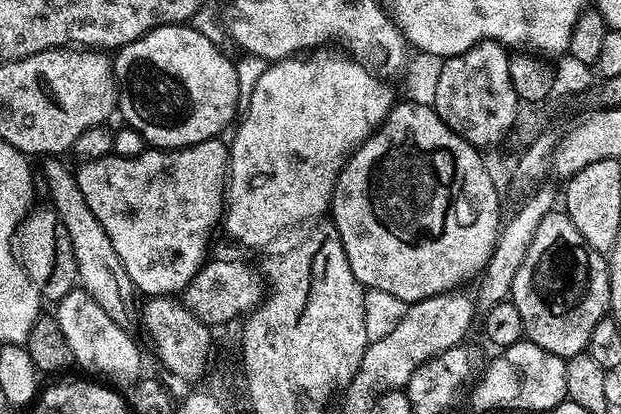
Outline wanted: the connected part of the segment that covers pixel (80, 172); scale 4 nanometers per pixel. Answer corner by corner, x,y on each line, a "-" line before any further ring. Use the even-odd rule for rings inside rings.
214,138
189,148
146,150
138,156
110,154
98,160
84,161
81,169
76,169
75,175
83,198
111,238
138,293
146,292
145,296
149,298
184,293
185,287
193,283
195,274
206,263
210,255
209,239
222,223
227,207
229,149
226,141
223,141

